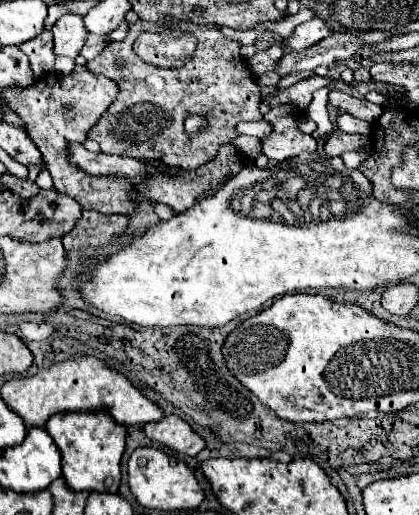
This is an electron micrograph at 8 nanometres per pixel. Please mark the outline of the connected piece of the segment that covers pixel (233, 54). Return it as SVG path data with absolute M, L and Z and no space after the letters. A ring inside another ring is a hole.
M170 17L160 21L160 25L168 30L184 30L182 33L192 33L198 39L196 53L180 69L158 69L150 63L144 63L134 53L132 43L140 33L156 31L156 27L147 25L143 21L138 21L130 27L128 37L124 41L108 43L108 47L102 51L102 55L88 61L86 65L90 65L90 71L106 75L112 81L116 81L120 93L118 93L116 101L104 111L102 119L98 119L98 123L88 131L88 139L96 139L102 153L108 153L108 155L126 155L126 157L136 157L136 159L146 159L146 161L156 159L156 161L162 161L164 165L174 165L174 167L182 167L182 169L198 169L200 165L214 159L220 145L230 143L236 137L236 131L234 131L236 123L262 121L262 113L258 109L260 87L258 87L256 77L252 75L246 59L240 55L240 43L224 37L214 25L194 25L190 21L178 21L176 25L172 25ZM116 59L126 61L126 65L122 69L118 69L114 65ZM188 113L190 115L198 113L198 115L210 117L212 123L206 127L206 131L202 131L202 135L194 135L194 137L184 135L184 119L188 117Z

